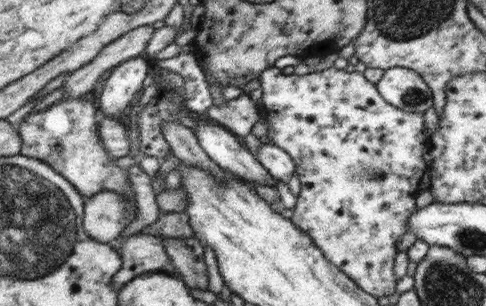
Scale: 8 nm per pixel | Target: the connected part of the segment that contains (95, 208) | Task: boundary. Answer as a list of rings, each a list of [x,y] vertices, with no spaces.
[[[101,190],[84,199],[82,227],[87,236],[98,242],[107,244],[117,239],[133,219],[126,199],[117,192]]]

